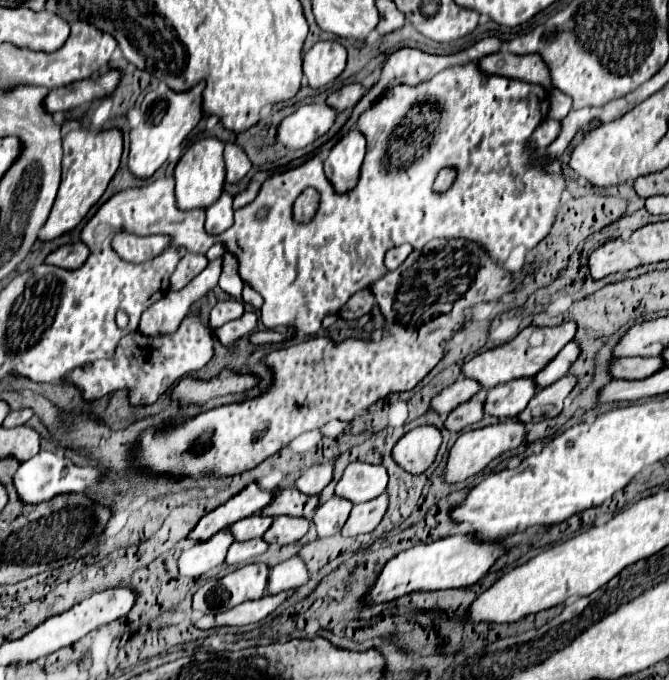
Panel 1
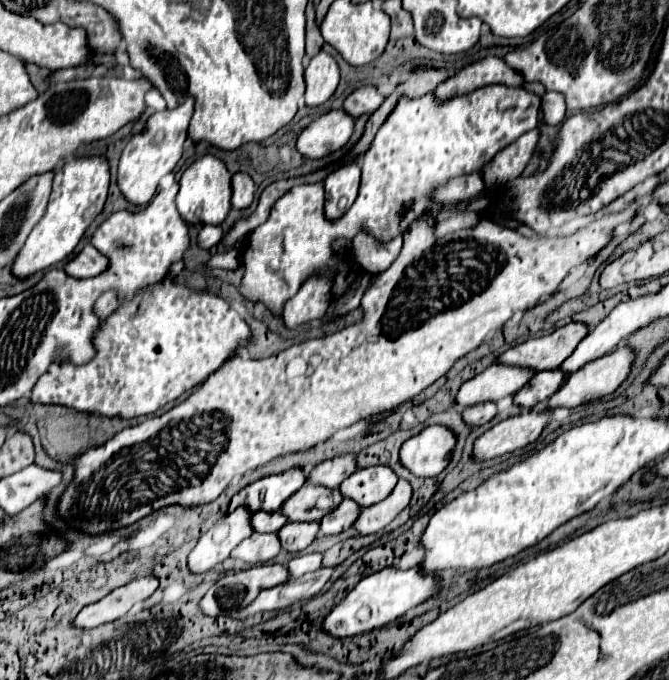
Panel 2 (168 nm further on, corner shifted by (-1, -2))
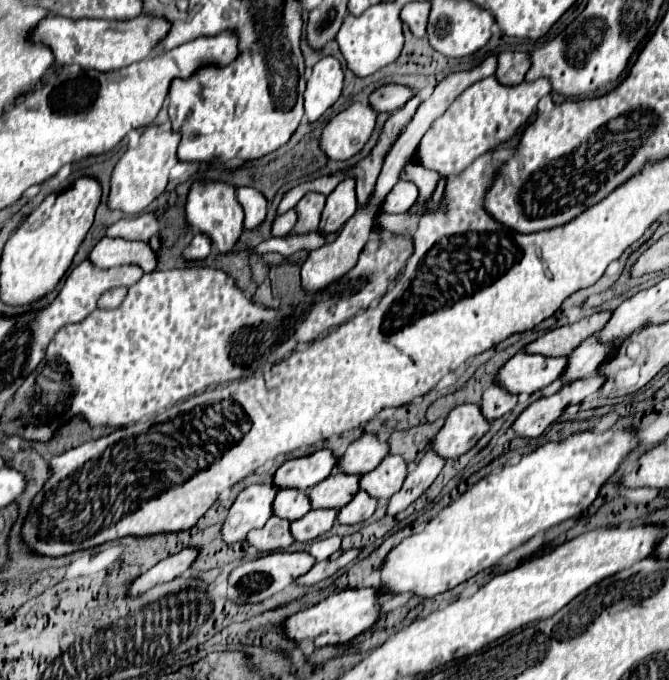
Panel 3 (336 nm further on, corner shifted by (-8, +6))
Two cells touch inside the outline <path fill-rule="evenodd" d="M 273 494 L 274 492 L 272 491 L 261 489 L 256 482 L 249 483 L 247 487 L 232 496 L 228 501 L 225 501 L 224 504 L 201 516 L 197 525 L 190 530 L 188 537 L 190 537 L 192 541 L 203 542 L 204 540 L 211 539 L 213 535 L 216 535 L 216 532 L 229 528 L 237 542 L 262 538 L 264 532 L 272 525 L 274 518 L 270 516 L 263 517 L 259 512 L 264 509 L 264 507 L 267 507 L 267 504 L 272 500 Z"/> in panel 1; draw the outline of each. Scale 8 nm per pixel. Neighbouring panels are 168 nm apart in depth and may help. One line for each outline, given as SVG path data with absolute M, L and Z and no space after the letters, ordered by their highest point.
M256 482L249 483L224 504L201 516L188 537L195 542L211 539L216 532L232 527L236 521L259 513L270 503L273 494L272 491L261 489Z
M259 513L250 517L244 517L240 521L236 521L232 527L229 527L235 541L242 542L254 538L262 538L264 532L272 525L274 518L270 516L263 517Z

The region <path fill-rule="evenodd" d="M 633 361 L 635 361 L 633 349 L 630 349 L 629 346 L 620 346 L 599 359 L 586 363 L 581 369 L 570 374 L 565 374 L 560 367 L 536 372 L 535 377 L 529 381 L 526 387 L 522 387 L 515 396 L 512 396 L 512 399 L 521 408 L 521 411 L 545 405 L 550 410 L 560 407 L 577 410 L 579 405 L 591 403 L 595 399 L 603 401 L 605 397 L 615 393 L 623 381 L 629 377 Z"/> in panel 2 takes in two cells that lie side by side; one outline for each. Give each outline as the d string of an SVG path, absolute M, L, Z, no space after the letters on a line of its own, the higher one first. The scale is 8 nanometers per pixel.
M620 346L599 357L599 359L594 359L586 363L578 371L568 374L561 388L549 398L546 407L550 410L560 407L577 410L579 405L591 403L595 399L601 399L603 401L605 397L615 393L623 381L629 377L631 367L633 367L633 361L635 361L633 349L630 349L629 346Z
M560 367L536 372L535 377L512 396L512 399L521 411L545 406L549 398L564 384L567 376Z

